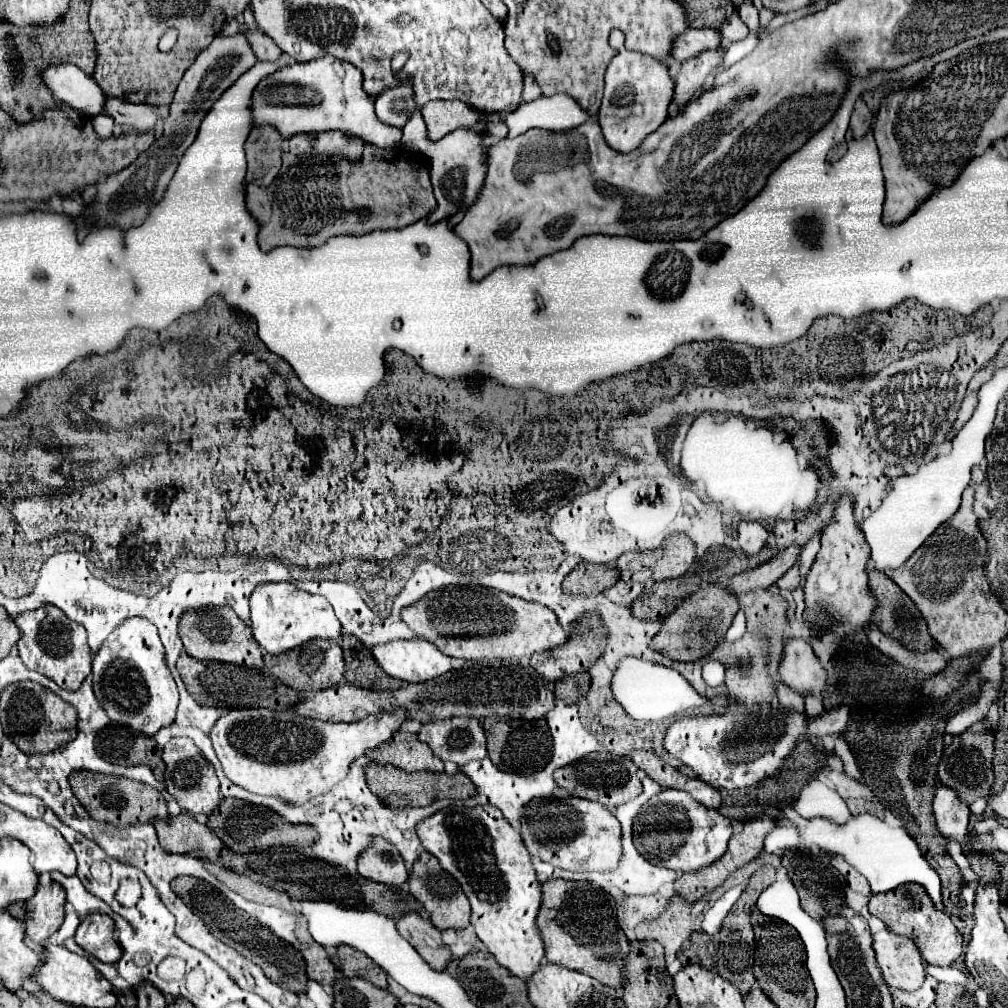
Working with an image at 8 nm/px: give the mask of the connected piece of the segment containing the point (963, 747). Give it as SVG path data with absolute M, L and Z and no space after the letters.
M979 720L973 726L969 726L963 734L957 734L953 738L953 742L945 748L943 752L943 760L939 762L937 768L937 776L939 780L949 786L955 788L955 792L959 792L959 796L971 804L973 800L987 796L993 784L993 770L991 770L991 760L993 760L993 732L987 726L987 720Z

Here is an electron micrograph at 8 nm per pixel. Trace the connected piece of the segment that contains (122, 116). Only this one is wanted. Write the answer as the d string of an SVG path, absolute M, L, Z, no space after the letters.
M109 98L111 104L107 104L107 114L113 116L113 120L117 124L121 124L127 130L137 130L137 132L149 132L157 120L161 120L161 116L145 116L143 106L137 104L129 104L117 98Z

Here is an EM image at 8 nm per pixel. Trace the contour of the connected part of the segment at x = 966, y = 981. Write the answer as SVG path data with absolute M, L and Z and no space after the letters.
M927 964L927 974L937 978L939 982L947 982L947 984L957 984L957 986L967 986L967 988L977 986L973 976L967 970L961 970L957 966L953 966L953 968L937 968L937 966Z

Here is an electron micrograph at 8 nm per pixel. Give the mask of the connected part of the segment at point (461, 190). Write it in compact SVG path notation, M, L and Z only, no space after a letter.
M418 109L403 126L403 146L407 150L419 150L427 158L431 158L431 184L435 190L437 206L427 216L429 224L435 224L445 218L453 218L457 214L461 216L477 200L477 194L485 180L485 150L481 146L481 140L483 140L481 132L469 130L469 128L459 128L435 142L427 136L427 126Z

